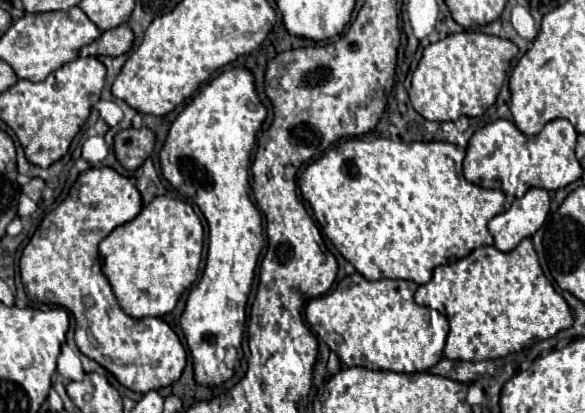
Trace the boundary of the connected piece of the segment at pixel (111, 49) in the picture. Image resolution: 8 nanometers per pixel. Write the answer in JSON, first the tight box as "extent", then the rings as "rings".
{"extent":[79,24,133,56],"rings":[[[127,24],[103,32],[93,44],[83,46],[79,56],[121,56],[133,46],[133,32]]]}

